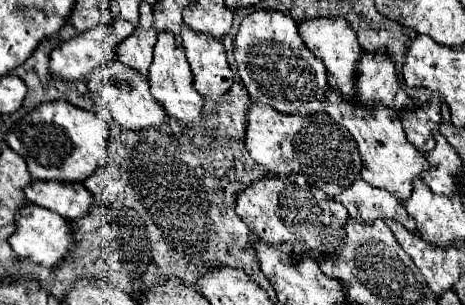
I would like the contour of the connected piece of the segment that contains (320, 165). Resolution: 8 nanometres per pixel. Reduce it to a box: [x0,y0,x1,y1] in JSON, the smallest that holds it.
[246,103,362,197]

